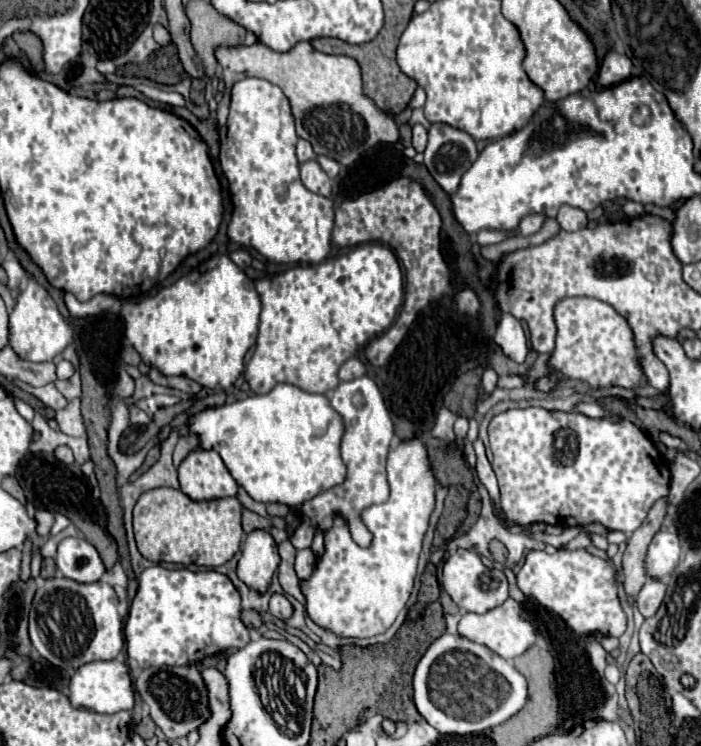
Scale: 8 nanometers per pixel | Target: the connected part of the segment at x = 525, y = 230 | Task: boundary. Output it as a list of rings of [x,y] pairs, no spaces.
[[[528,215],[520,223],[520,233],[522,235],[534,235],[534,233],[538,233],[542,229],[544,221],[546,221],[544,215]]]

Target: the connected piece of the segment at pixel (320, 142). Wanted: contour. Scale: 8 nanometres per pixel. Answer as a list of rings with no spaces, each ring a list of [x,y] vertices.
[[[254,43],[238,47],[218,47],[216,61],[222,67],[224,79],[224,95],[216,110],[218,129],[227,122],[234,83],[246,77],[260,77],[282,89],[282,93],[290,101],[296,135],[310,141],[316,155],[332,157],[340,165],[348,167],[376,143],[398,141],[398,127],[394,119],[382,113],[376,103],[362,93],[360,67],[352,57],[326,55],[316,51],[310,43],[296,43],[286,53],[278,53],[264,43]]]

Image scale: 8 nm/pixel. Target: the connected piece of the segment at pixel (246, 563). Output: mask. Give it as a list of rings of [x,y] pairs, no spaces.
[[[252,531],[246,537],[246,547],[238,561],[238,577],[244,581],[252,591],[266,593],[274,573],[278,571],[280,555],[278,547],[268,531]]]

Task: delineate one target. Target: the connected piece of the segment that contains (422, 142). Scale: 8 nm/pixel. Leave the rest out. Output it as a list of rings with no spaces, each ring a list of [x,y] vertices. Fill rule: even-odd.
[[[416,123],[416,125],[412,127],[412,145],[414,145],[416,151],[424,151],[424,147],[426,147],[426,137],[428,137],[428,131],[426,131],[420,123]]]

